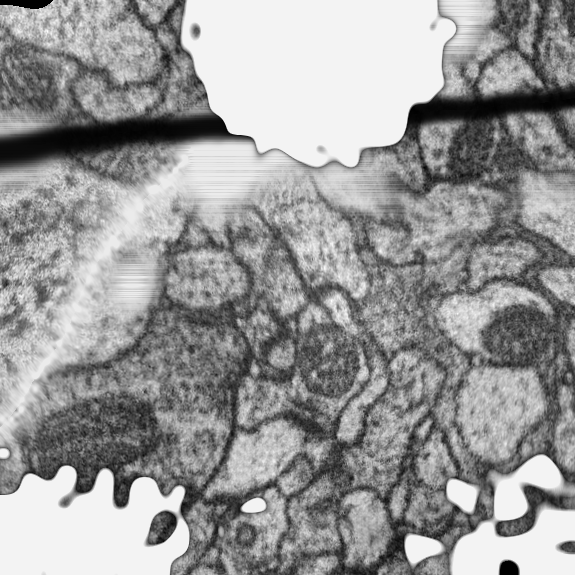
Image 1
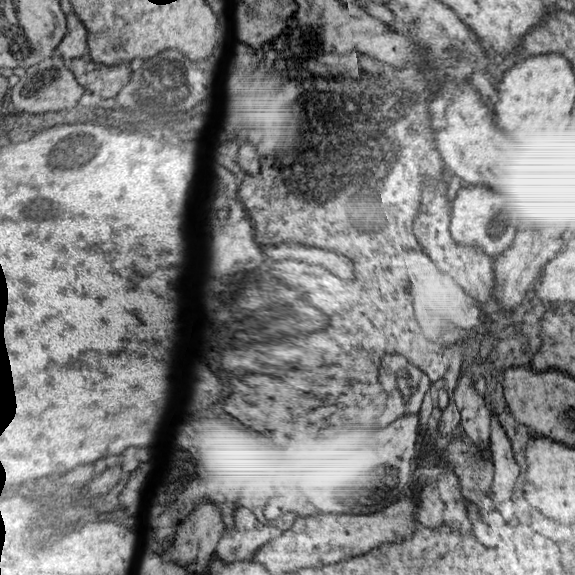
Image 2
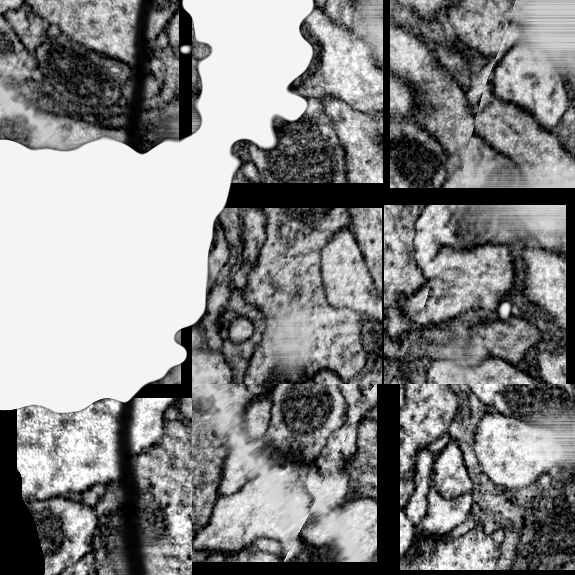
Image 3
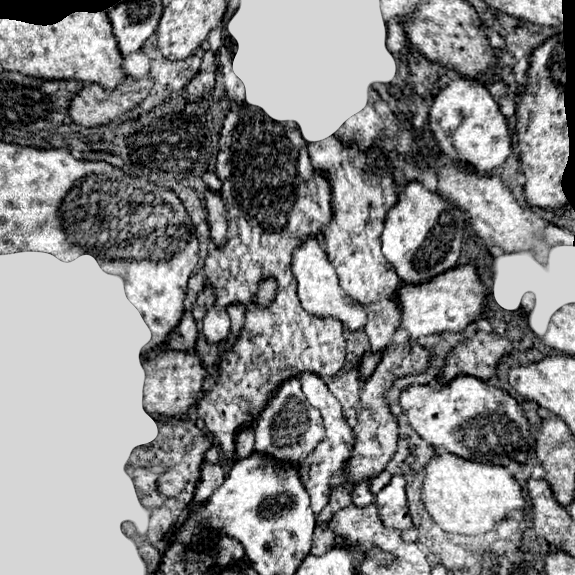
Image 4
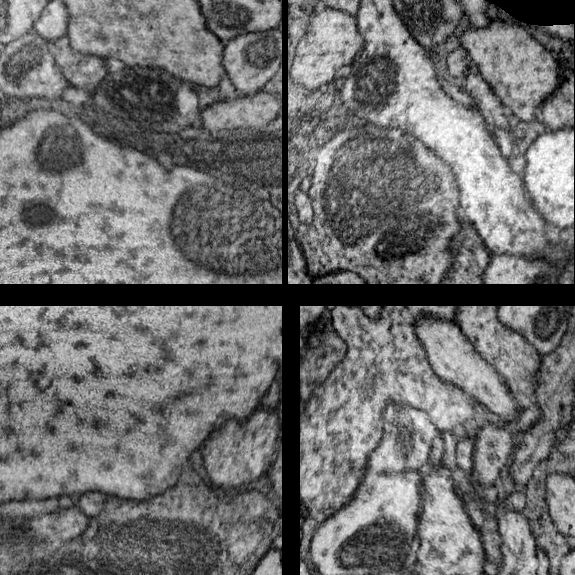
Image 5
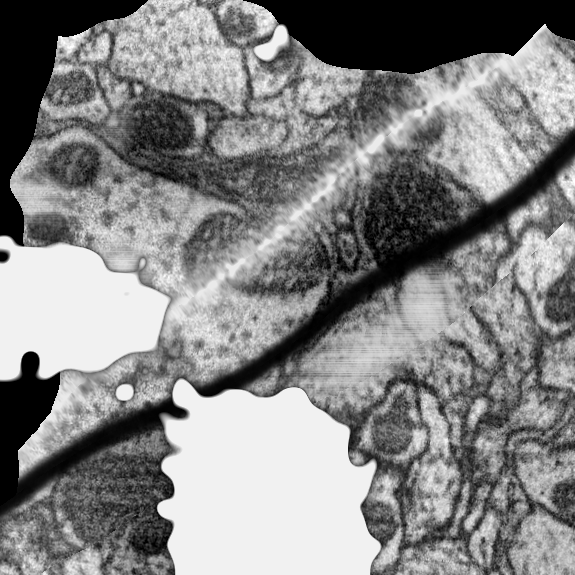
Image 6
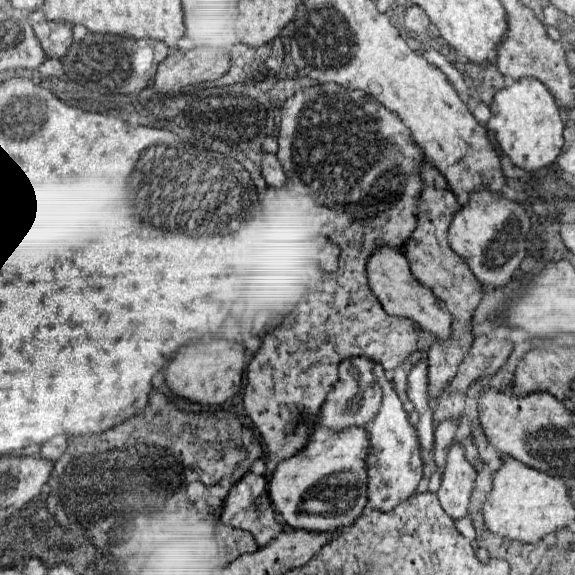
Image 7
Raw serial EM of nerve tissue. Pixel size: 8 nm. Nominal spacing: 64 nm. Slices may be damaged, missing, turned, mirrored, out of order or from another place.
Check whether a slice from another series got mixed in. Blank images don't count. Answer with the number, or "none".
none

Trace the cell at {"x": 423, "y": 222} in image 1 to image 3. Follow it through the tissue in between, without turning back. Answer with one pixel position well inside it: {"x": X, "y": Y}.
{"x": 458, "y": 281}

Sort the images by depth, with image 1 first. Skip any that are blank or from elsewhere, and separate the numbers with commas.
1, 3, 4, 6, 7, 5, 2

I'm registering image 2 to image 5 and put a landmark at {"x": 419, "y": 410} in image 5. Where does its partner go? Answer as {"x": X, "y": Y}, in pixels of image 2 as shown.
{"x": 412, "y": 369}

